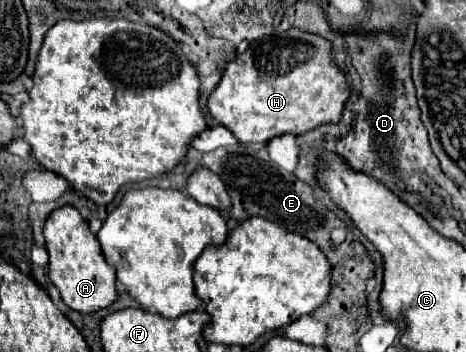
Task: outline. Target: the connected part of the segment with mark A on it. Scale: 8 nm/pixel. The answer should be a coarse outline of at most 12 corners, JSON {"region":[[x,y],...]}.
{"region":[[74,206],[50,212],[48,278],[88,314],[116,300],[116,270]]}

